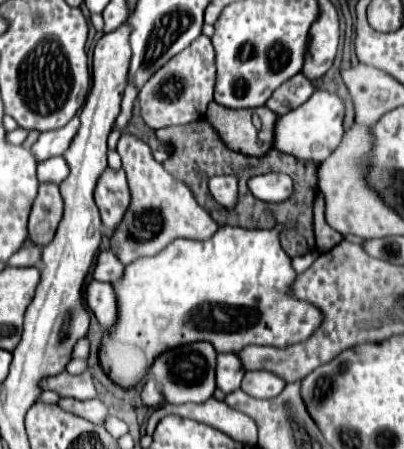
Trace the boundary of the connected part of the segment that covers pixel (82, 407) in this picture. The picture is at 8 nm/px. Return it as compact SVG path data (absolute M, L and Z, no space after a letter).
M60 398L58 404L64 410L68 410L68 412L72 412L76 416L82 416L82 418L94 422L94 424L102 424L110 416L108 406L102 400L98 400L98 398L84 400L84 402L82 400L76 400L76 398Z

